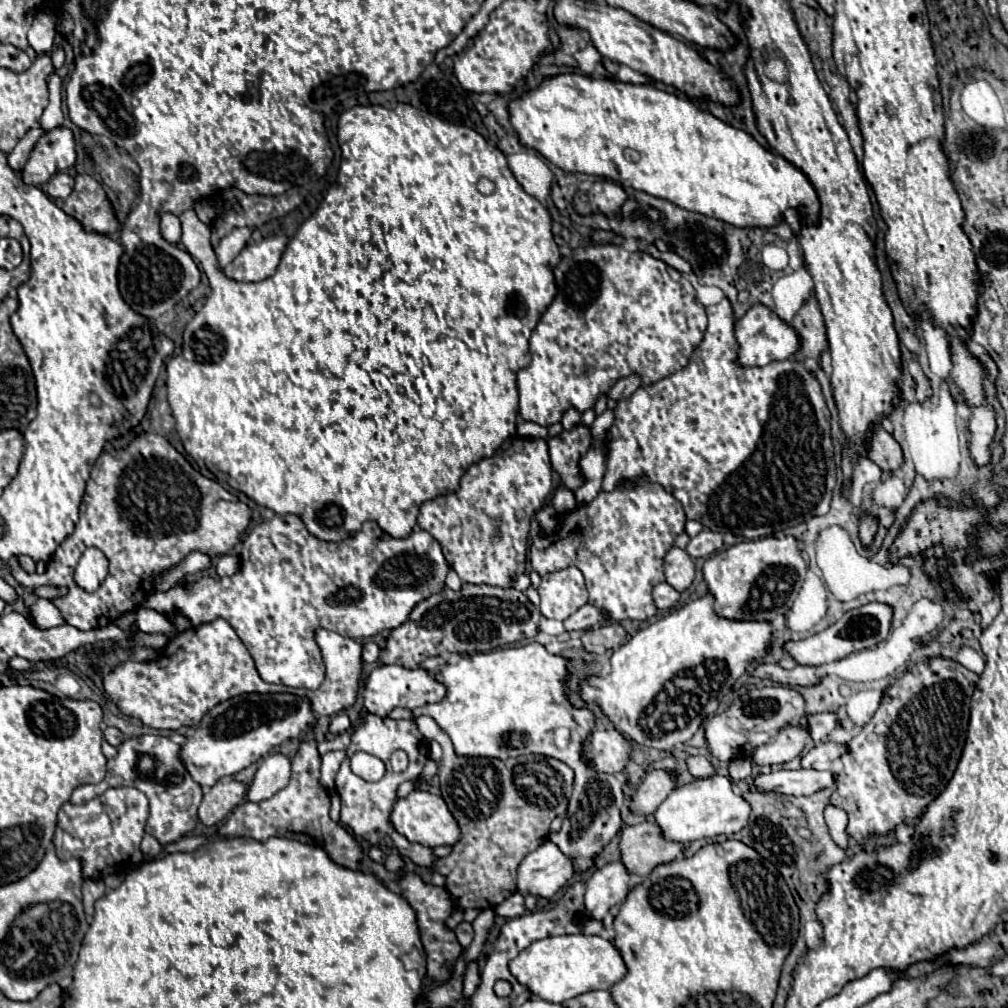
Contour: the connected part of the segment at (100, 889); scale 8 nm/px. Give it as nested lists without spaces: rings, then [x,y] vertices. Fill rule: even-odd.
[[[90,878],[84,880],[84,884],[82,884],[82,896],[84,896],[82,902],[84,902],[84,910],[86,910],[88,918],[92,918],[92,914],[94,914],[94,902],[98,898],[102,898],[104,892],[106,892],[106,886],[104,886],[102,880],[96,880],[96,882],[90,880]]]

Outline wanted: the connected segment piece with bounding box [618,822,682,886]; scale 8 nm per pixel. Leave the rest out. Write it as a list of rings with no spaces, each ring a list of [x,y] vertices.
[[[650,822],[624,826],[620,832],[620,860],[630,872],[630,884],[640,884],[656,864],[664,864],[680,856],[682,846],[658,836],[658,828]]]

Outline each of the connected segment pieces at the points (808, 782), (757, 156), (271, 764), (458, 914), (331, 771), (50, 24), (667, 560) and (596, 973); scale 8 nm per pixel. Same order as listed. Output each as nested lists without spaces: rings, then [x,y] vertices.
[[[770,770],[754,776],[754,786],[762,792],[776,792],[786,796],[810,796],[834,784],[832,772],[814,770]]]
[[[566,72],[566,74],[558,74],[558,76],[546,76],[534,90],[528,90],[520,98],[512,100],[508,104],[508,112],[510,112],[510,124],[516,130],[520,144],[526,146],[526,148],[532,148],[532,150],[540,152],[546,160],[550,160],[552,164],[556,164],[564,172],[582,172],[582,174],[604,176],[604,178],[610,178],[614,182],[620,182],[624,188],[630,186],[634,190],[642,190],[642,192],[652,194],[656,198],[670,200],[670,202],[678,204],[680,208],[694,210],[694,212],[700,212],[704,216],[714,216],[714,218],[724,220],[724,222],[734,224],[734,226],[764,226],[764,228],[770,228],[770,226],[778,224],[778,220],[782,220],[782,214],[784,214],[784,210],[788,206],[794,206],[794,208],[802,206],[804,220],[808,224],[816,224],[818,222],[818,196],[816,196],[814,188],[806,180],[806,176],[798,168],[794,168],[786,158],[782,158],[782,156],[778,156],[774,152],[764,150],[748,132],[732,128],[730,124],[726,124],[726,122],[710,116],[708,112],[698,110],[698,106],[692,100],[678,98],[676,94],[664,92],[664,90],[652,86],[652,84],[648,84],[648,86],[634,86],[634,84],[624,84],[624,82],[612,80],[612,78],[590,78],[590,76],[584,76],[584,74]]]
[[[268,754],[256,776],[254,776],[254,782],[250,784],[250,790],[248,790],[248,800],[250,802],[260,802],[260,800],[266,800],[270,796],[274,796],[278,790],[286,788],[288,786],[288,780],[290,780],[290,760],[286,754]]]
[[[394,708],[388,718],[414,720],[424,738],[436,740],[444,750],[438,768],[440,790],[458,820],[462,840],[452,846],[446,858],[438,858],[432,870],[446,878],[446,890],[456,902],[456,912],[446,922],[450,928],[456,928],[462,922],[462,910],[494,908],[516,892],[516,868],[526,854],[534,852],[548,838],[554,816],[566,812],[574,772],[564,762],[542,754],[528,754],[528,758],[518,756],[506,762],[496,758],[462,758],[430,716],[412,716],[408,708]]]
[[[344,750],[326,752],[322,756],[322,776],[320,776],[320,784],[326,790],[334,790],[334,778],[336,778],[338,768],[340,768],[340,764],[342,764],[344,758],[346,758],[346,752]]]
[[[40,10],[30,26],[28,44],[38,54],[46,54],[54,46],[54,36],[56,36],[56,12],[54,10]]]
[[[670,548],[664,556],[664,576],[666,576],[666,582],[674,590],[678,590],[678,592],[686,590],[694,580],[692,558],[680,548]]]
[[[584,934],[542,938],[510,960],[508,968],[534,996],[554,1004],[562,1004],[590,990],[610,990],[626,974],[626,964],[610,940]]]

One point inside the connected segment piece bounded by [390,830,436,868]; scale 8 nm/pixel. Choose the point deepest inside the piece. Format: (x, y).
(421, 855)

